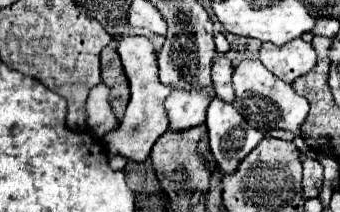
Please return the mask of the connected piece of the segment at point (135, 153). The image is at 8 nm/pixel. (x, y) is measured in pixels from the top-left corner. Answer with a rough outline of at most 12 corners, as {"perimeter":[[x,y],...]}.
{"perimeter":[[117,36],[131,86],[125,118],[103,142],[143,162],[169,128],[157,52],[145,36]]}

